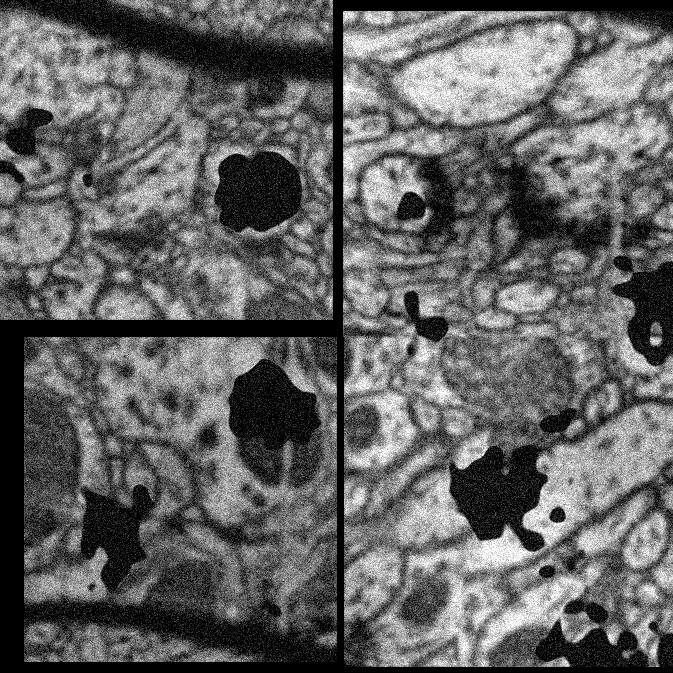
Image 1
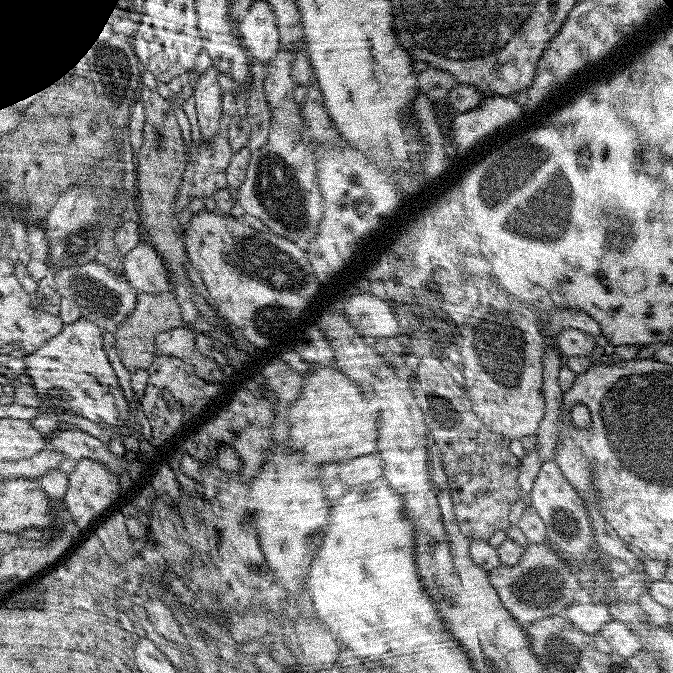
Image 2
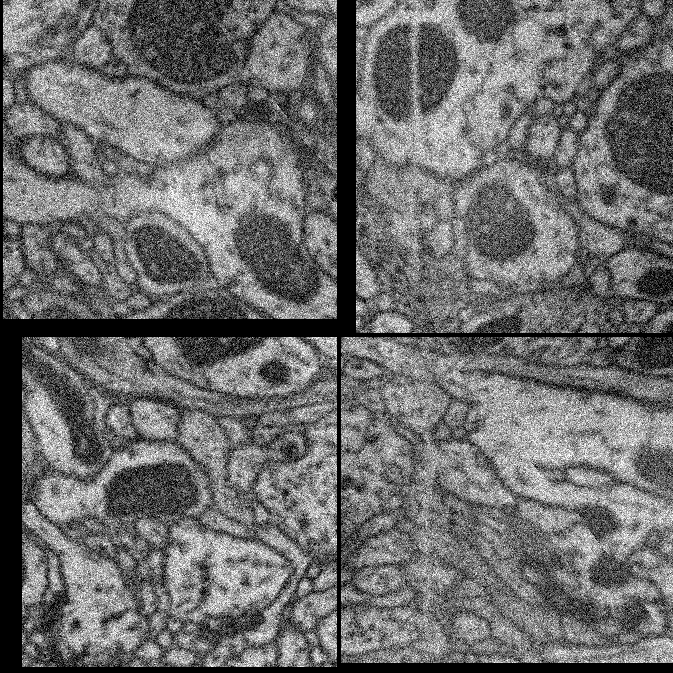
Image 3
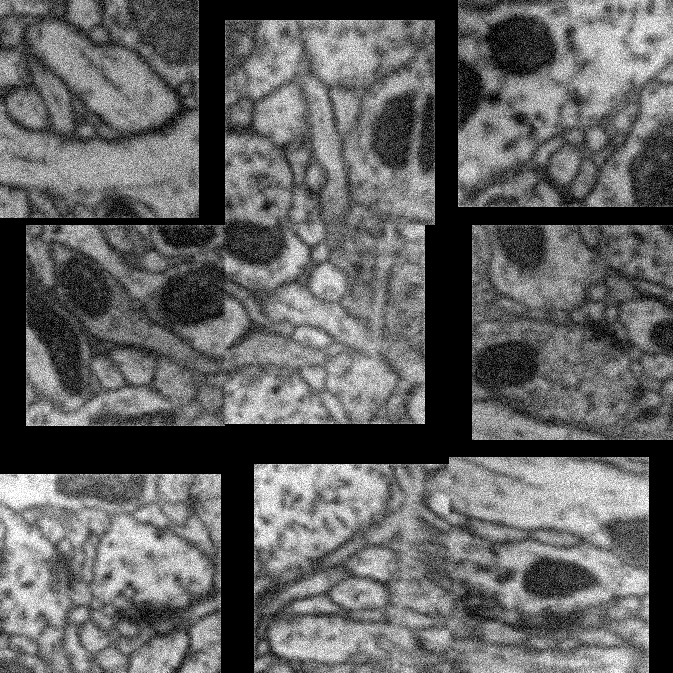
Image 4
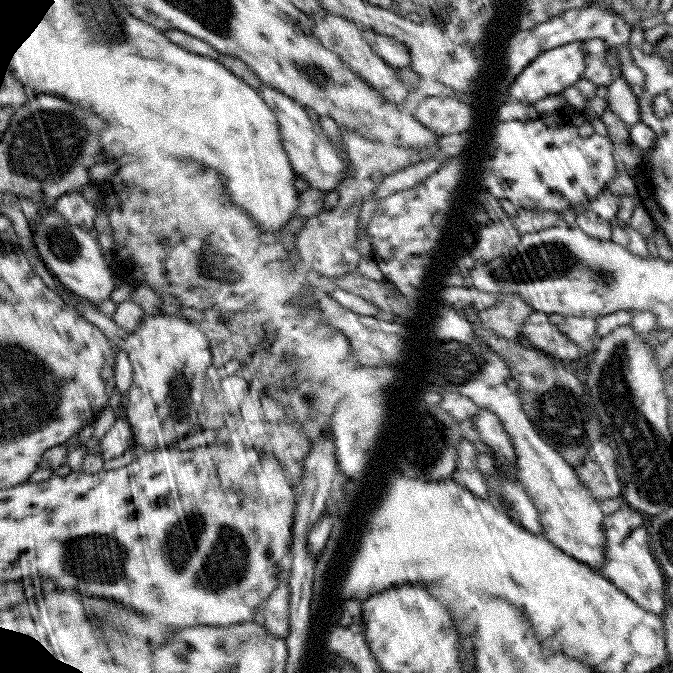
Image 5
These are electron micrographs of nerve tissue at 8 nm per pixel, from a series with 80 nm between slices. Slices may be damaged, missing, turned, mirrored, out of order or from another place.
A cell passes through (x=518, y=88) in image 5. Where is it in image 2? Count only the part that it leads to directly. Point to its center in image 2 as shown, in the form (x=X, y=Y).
(x=6, y=438)

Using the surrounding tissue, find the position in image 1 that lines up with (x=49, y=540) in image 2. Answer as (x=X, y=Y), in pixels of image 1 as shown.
(x=19, y=294)

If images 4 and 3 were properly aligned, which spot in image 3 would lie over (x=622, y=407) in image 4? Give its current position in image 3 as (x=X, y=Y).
(x=587, y=350)

